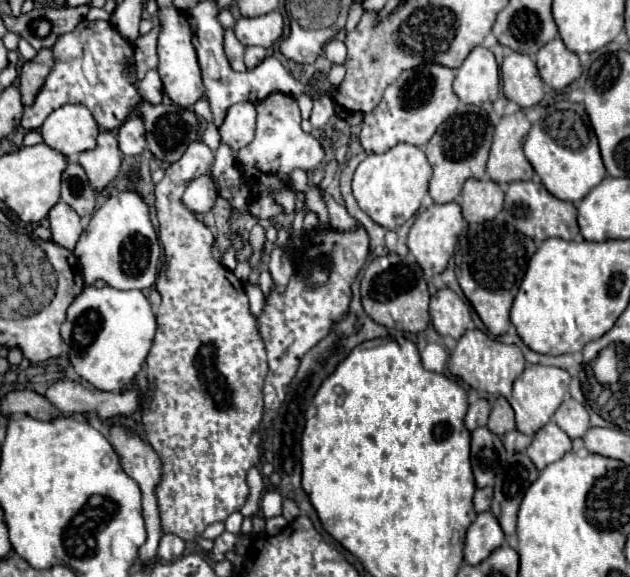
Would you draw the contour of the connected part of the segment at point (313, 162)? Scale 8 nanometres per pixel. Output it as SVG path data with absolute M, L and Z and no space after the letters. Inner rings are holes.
M276 92L258 104L256 138L248 146L240 148L236 156L250 184L250 190L256 194L254 202L248 204L248 212L258 218L274 218L276 214L282 212L282 208L274 202L274 198L266 192L266 188L276 188L276 190L288 188L288 180L290 180L288 174L294 168L302 168L302 170L318 168L324 158L324 150L312 134L306 134L300 128L300 110L296 100L292 96Z

